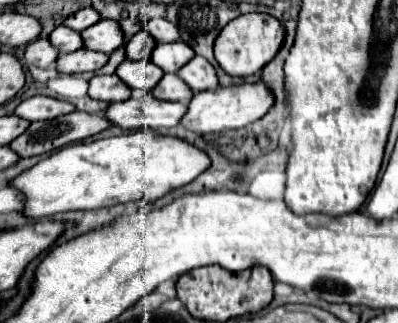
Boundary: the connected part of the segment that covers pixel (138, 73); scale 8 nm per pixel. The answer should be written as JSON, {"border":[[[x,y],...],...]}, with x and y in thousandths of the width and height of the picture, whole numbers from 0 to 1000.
{"border":[[[317,183],[296,201],[291,232],[332,276],[347,269],[347,276],[377,282],[407,245],[412,220],[392,207],[382,189],[322,189]]]}

